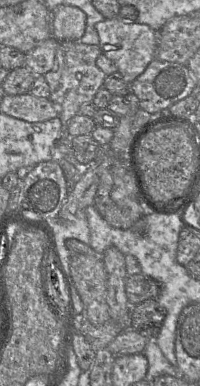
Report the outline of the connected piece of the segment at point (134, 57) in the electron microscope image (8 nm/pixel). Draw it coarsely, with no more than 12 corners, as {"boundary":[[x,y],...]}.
{"boundary":[[118,17],[96,24],[102,53],[131,85],[155,58],[158,32]]}

